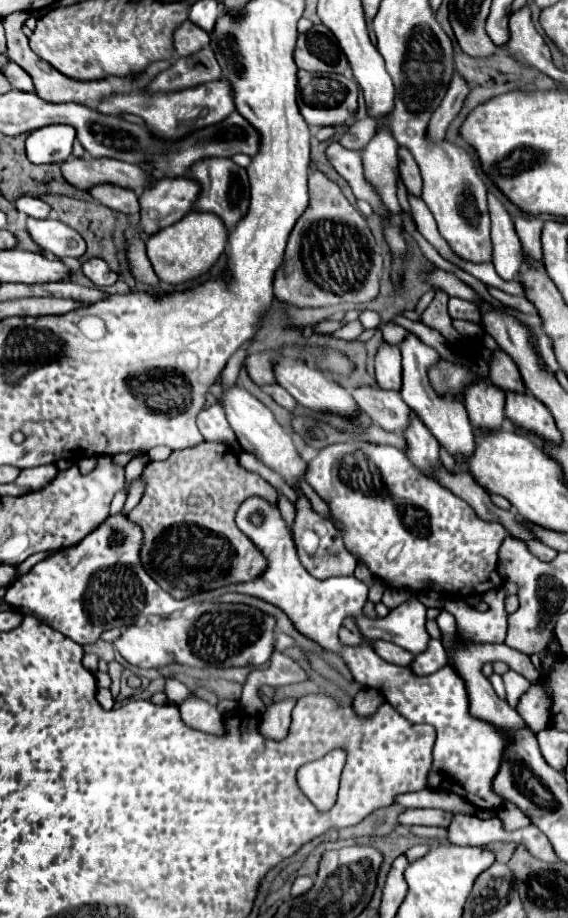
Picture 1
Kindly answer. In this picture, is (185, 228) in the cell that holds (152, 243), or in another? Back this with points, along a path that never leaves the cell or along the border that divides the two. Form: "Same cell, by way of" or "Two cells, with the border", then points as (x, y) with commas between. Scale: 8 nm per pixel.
Same cell, by way of (168, 234)

